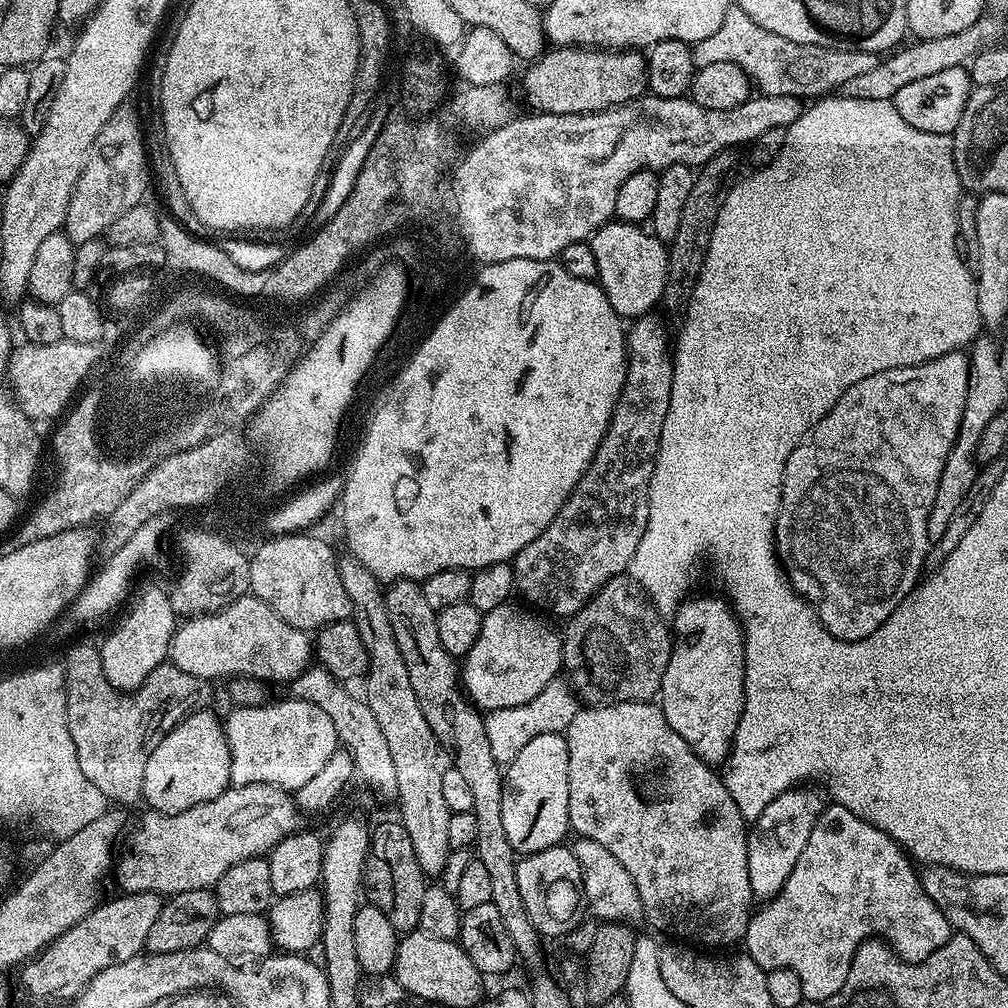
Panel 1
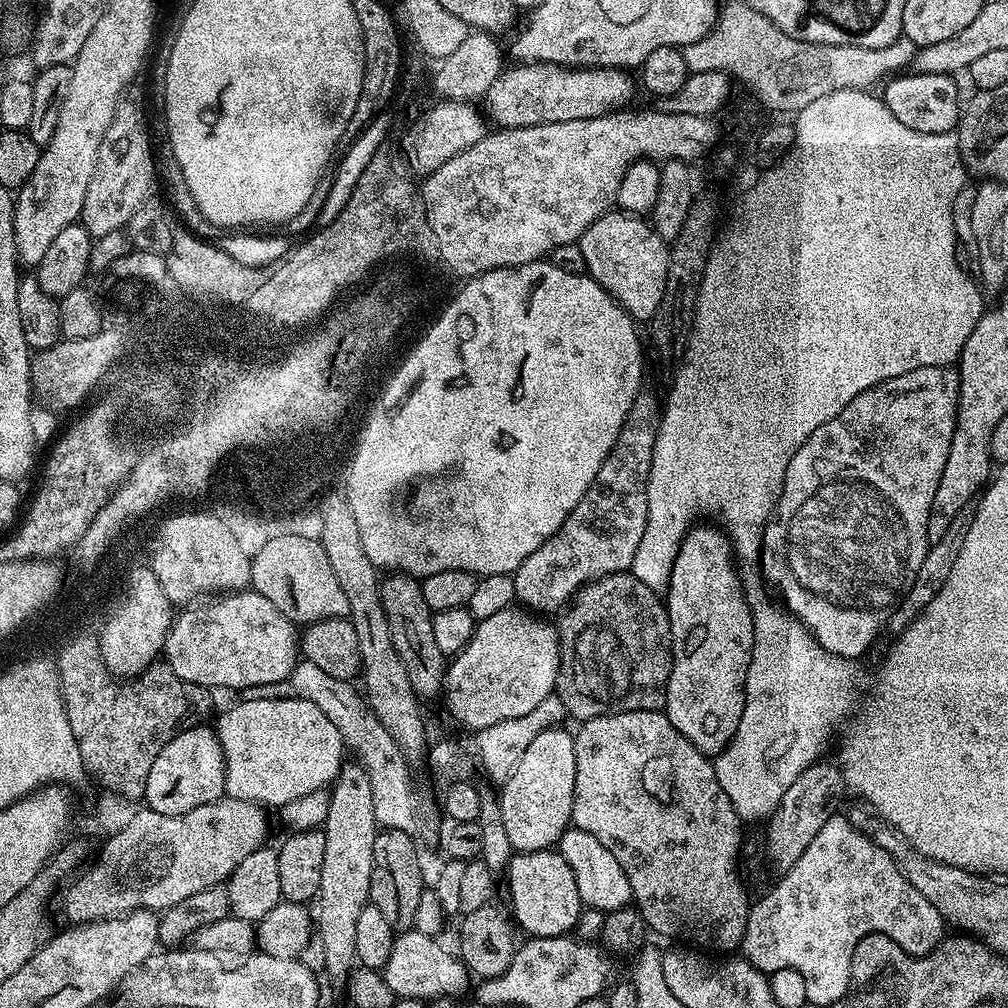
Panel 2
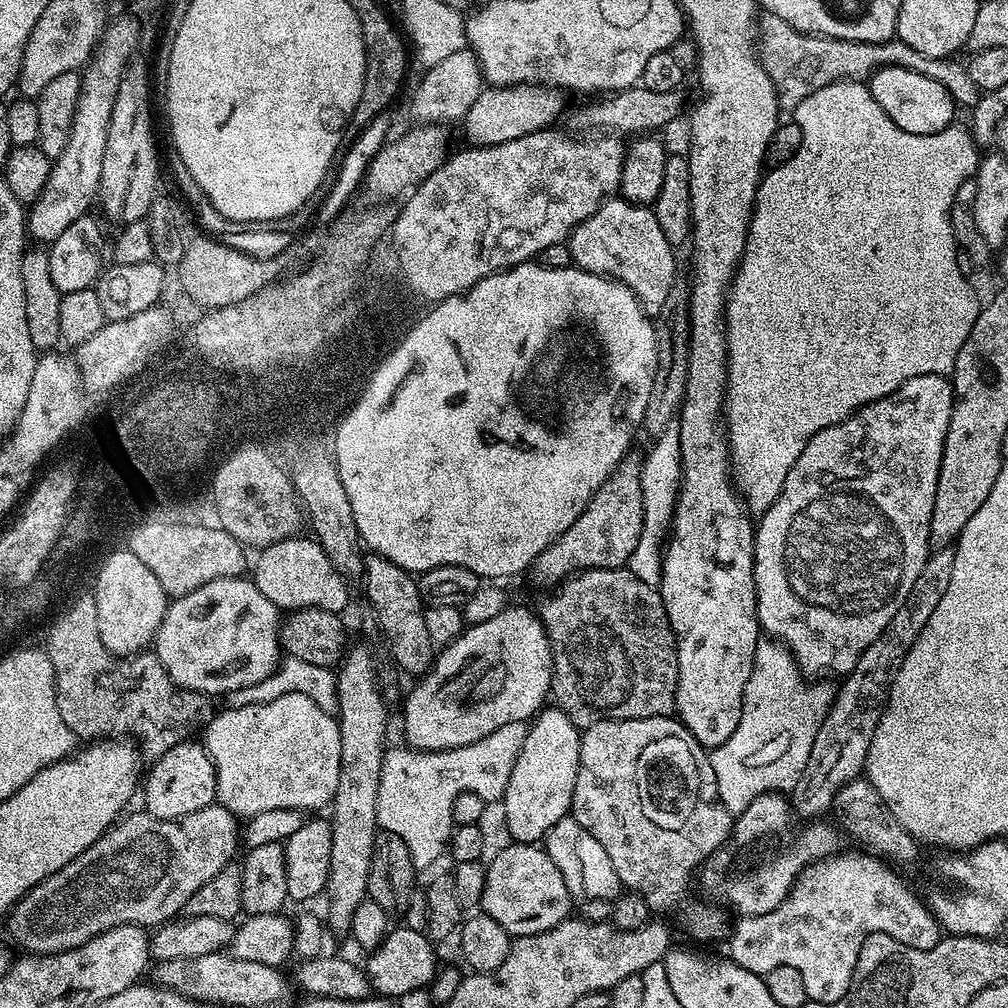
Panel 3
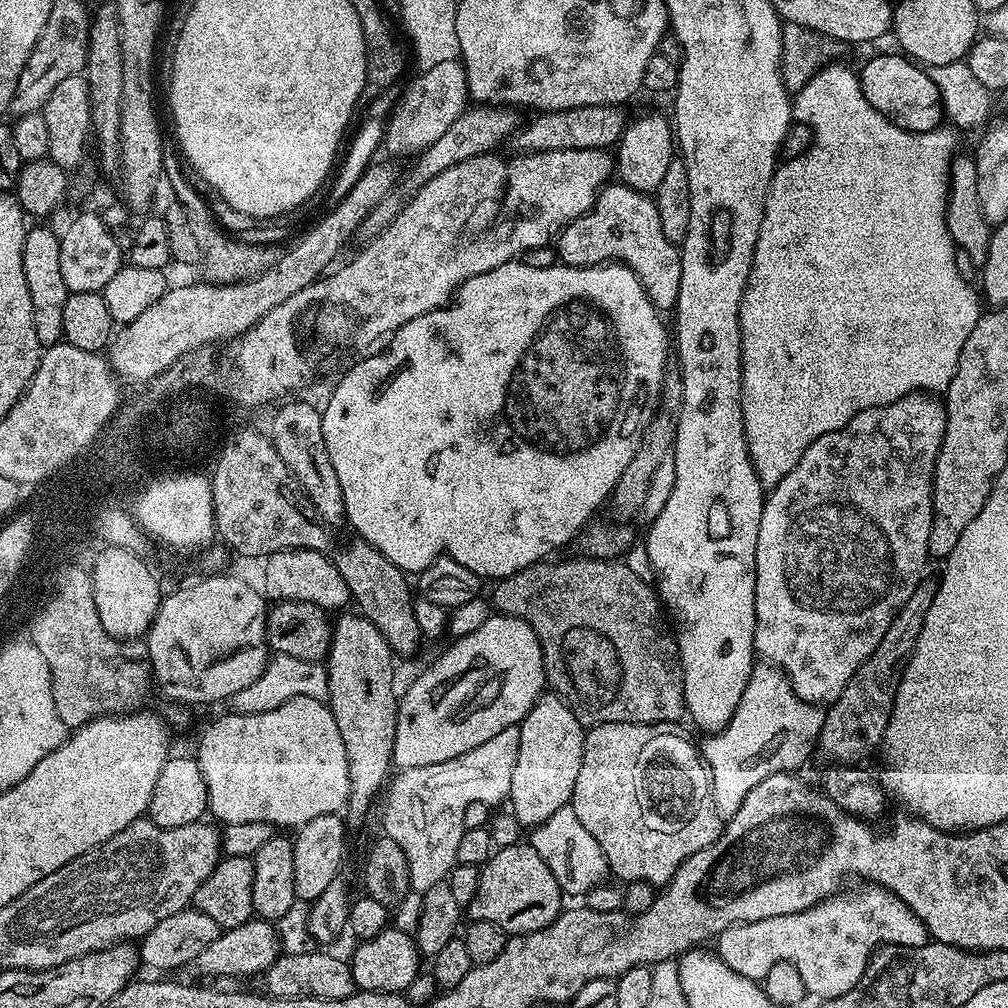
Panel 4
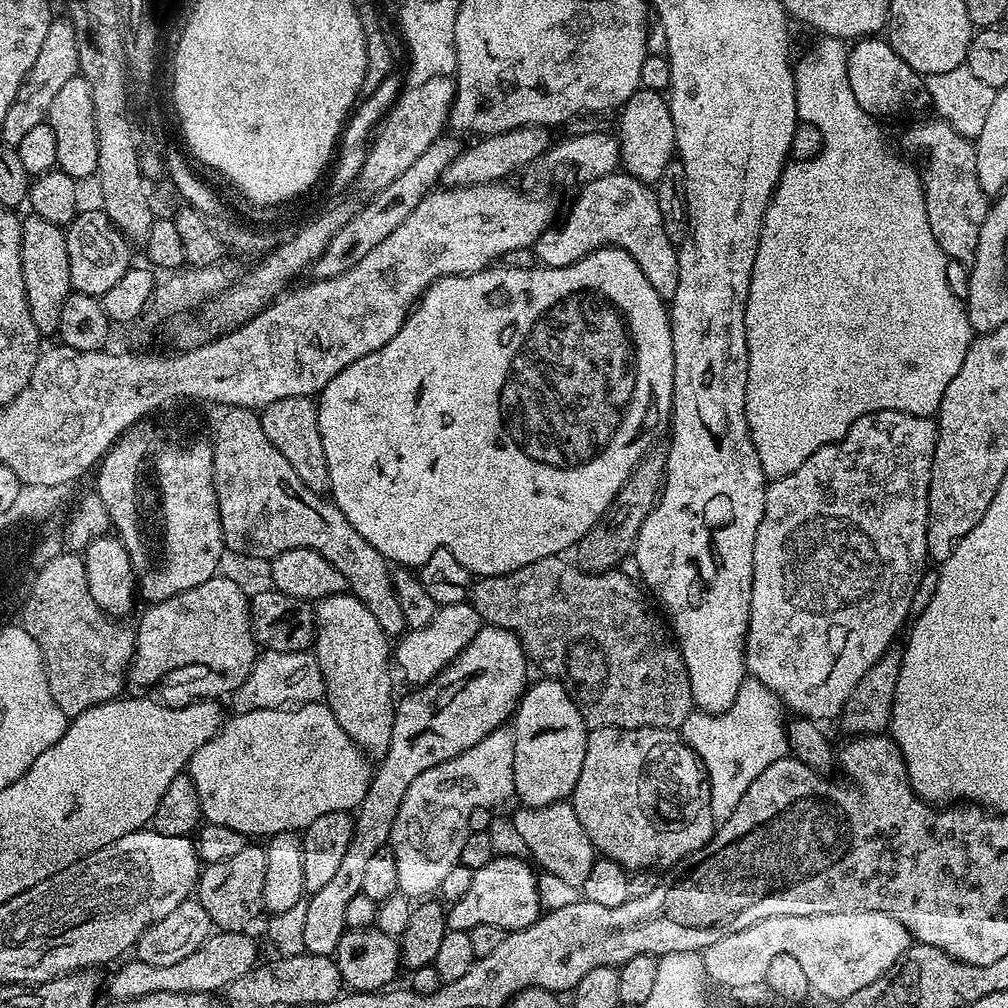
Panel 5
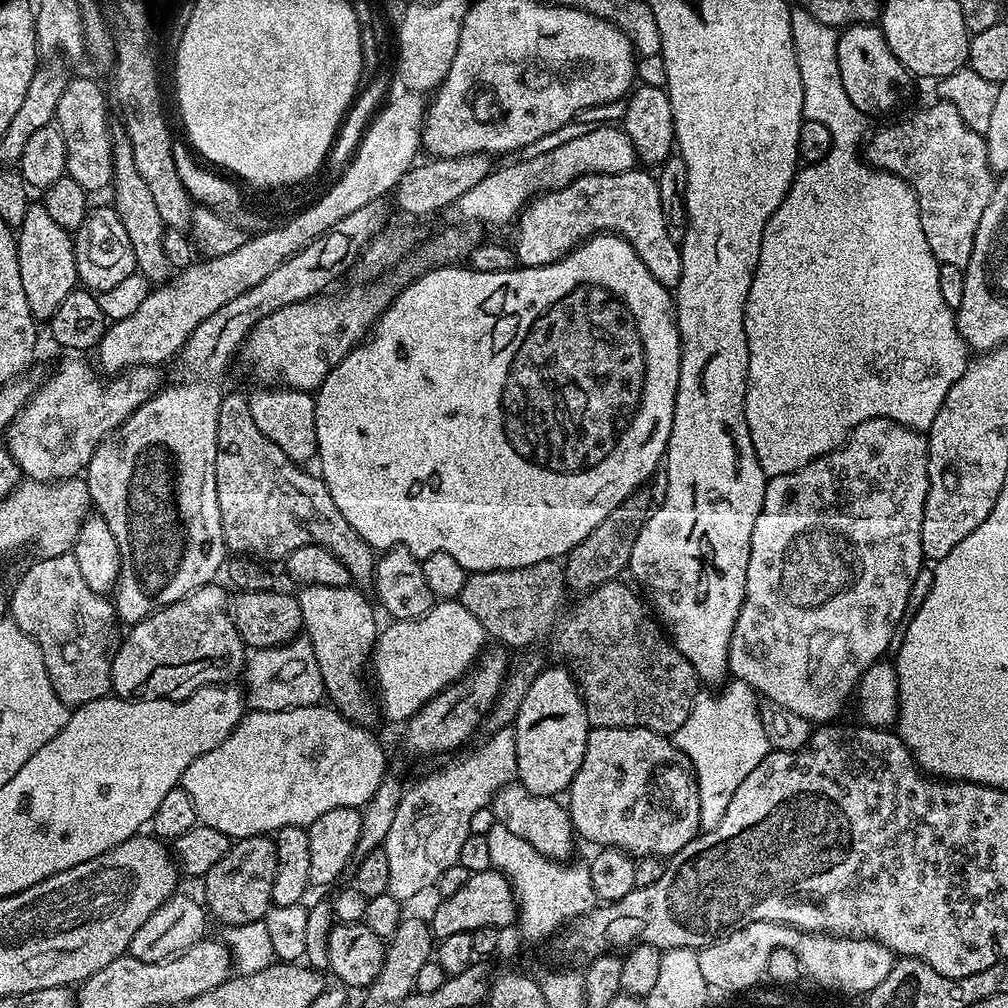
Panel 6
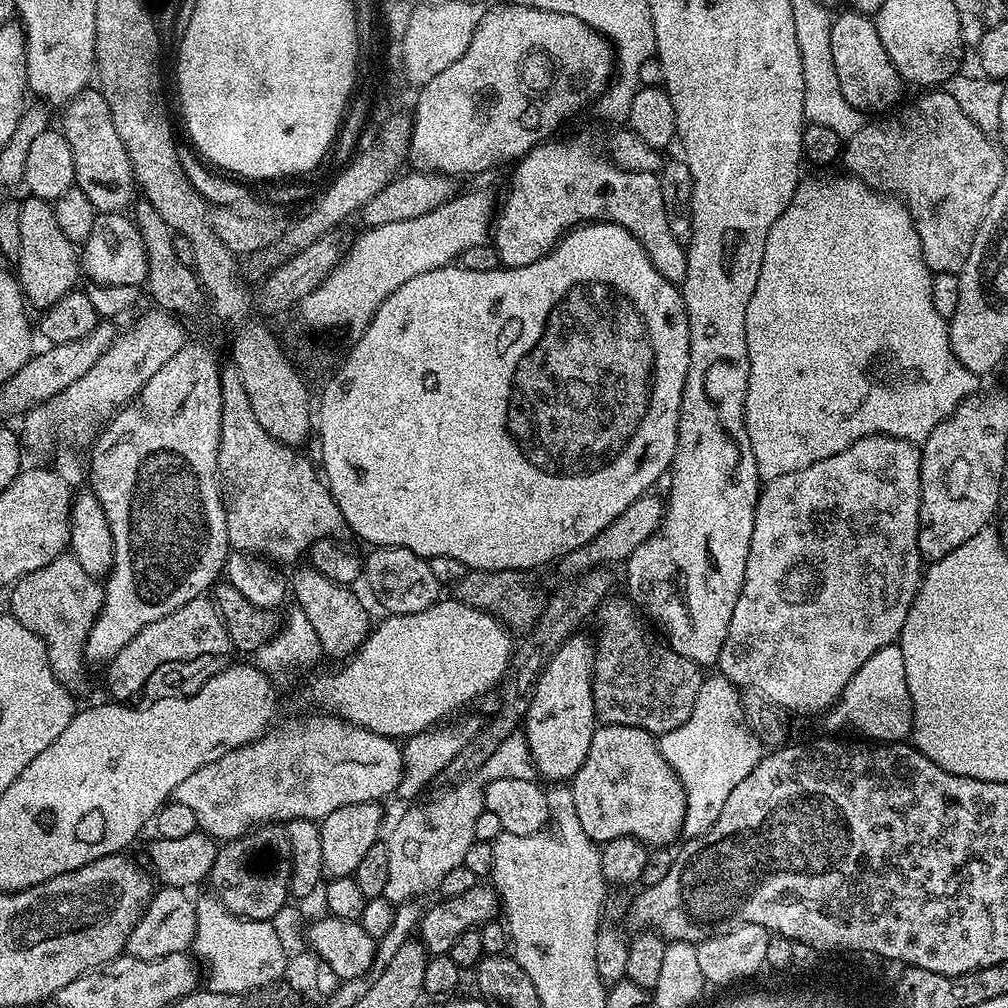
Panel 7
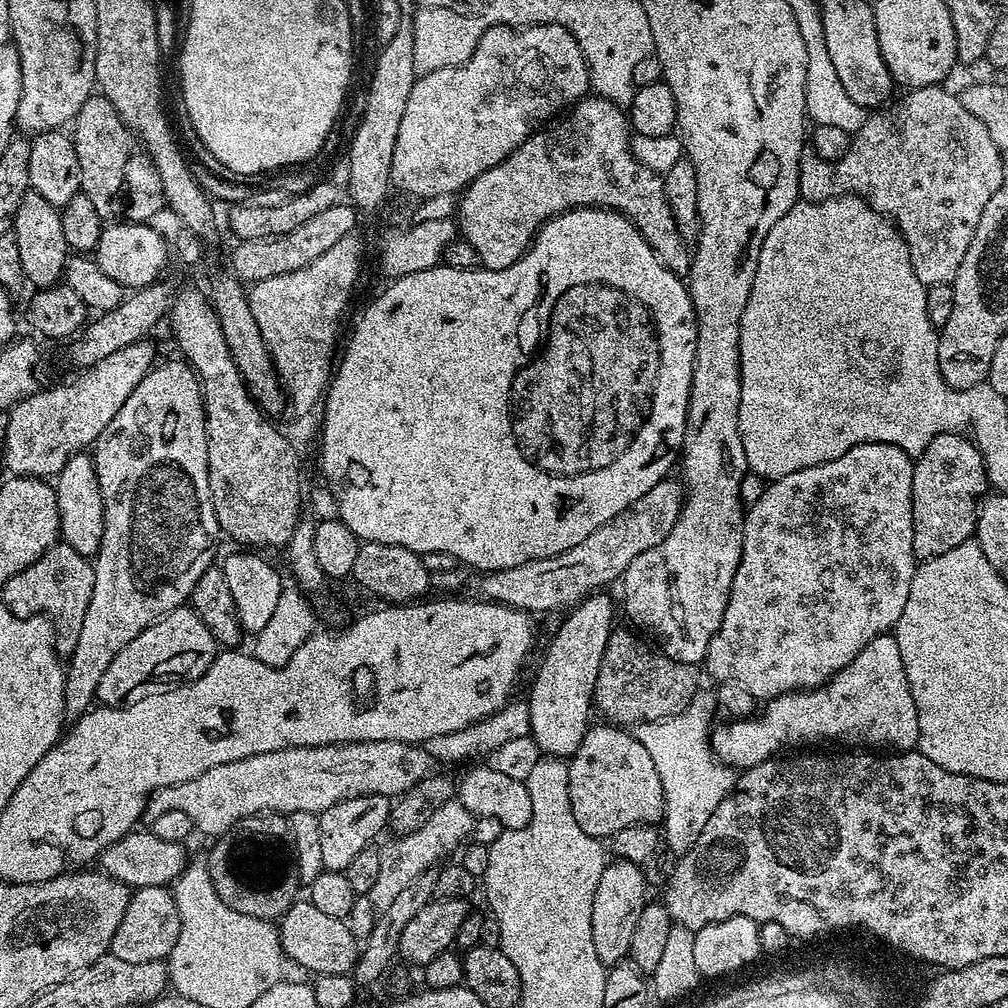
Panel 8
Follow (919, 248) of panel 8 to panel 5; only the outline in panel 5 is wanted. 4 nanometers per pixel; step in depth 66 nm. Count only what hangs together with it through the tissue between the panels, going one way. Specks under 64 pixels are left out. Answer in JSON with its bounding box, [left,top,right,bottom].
[904,118,990,266]

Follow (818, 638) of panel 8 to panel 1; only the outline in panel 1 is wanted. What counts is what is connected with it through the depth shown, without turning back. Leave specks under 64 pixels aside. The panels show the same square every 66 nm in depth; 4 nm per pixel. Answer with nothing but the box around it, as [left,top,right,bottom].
[776,351,970,640]

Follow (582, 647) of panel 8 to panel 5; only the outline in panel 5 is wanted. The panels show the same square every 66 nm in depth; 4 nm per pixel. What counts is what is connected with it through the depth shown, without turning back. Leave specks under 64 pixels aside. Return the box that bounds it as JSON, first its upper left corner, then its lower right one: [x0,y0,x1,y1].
[514,678,589,807]

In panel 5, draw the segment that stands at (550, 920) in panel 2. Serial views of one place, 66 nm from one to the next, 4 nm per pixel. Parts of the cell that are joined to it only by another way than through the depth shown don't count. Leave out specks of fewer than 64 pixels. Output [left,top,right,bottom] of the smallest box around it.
[447,854,542,934]

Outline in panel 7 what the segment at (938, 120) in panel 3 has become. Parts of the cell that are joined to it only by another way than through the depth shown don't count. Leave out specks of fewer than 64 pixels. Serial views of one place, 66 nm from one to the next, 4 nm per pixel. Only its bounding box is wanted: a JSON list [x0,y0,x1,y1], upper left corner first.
[830,11,905,114]

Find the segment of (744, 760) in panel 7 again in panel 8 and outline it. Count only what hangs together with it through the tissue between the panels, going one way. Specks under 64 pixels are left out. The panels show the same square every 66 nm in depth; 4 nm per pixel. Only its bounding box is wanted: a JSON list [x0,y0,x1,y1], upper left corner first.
[634,691,734,854]

